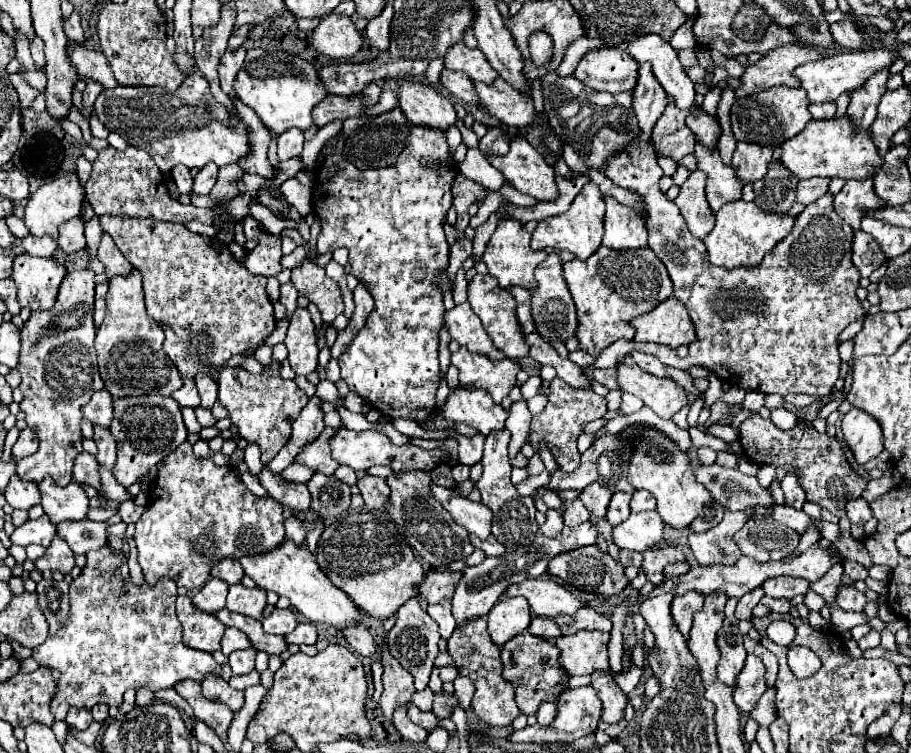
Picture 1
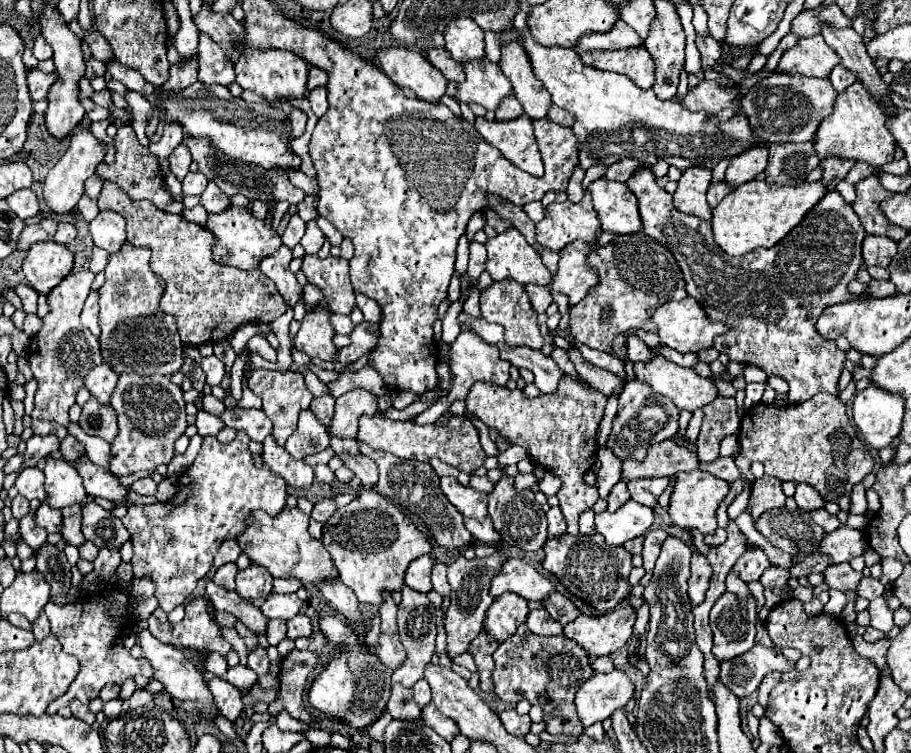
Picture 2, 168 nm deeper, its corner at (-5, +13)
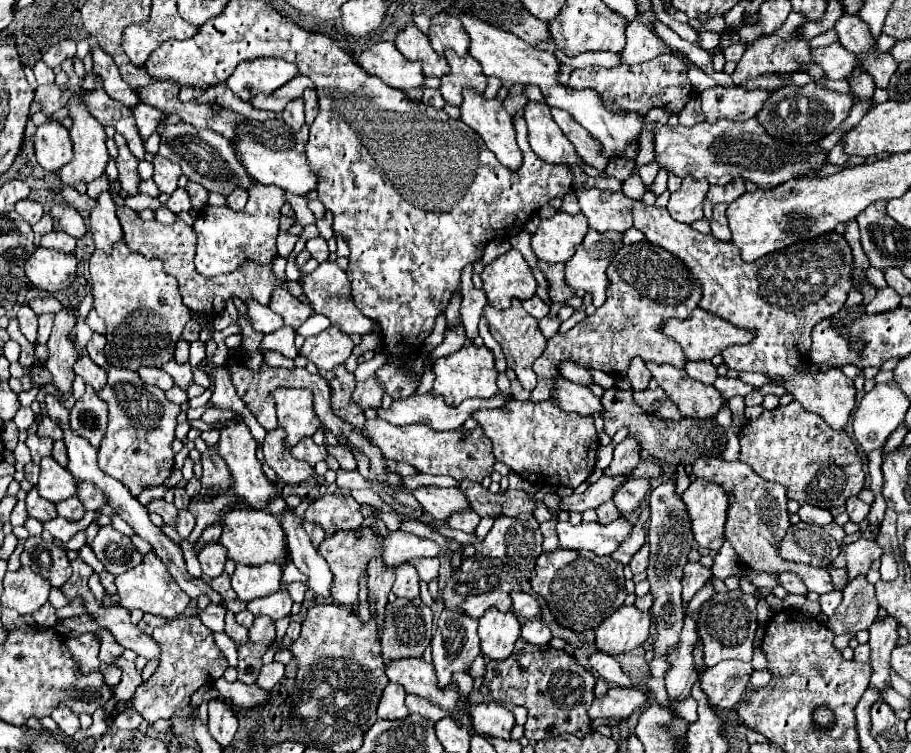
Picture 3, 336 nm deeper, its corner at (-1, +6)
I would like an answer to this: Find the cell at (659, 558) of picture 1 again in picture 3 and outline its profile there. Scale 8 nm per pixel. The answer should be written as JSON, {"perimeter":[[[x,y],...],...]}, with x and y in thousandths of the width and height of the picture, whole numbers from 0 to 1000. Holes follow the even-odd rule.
{"perimeter":[[[708,721],[708,724],[693,740],[690,753],[693,753],[693,758],[695,758],[697,764],[699,764],[699,761],[706,761],[708,753],[710,753],[710,745],[712,745],[712,724]]]}

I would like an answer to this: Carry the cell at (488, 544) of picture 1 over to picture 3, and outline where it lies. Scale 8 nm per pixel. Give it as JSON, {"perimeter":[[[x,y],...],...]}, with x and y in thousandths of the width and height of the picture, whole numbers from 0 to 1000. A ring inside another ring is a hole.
{"perimeter":[[[506,679],[506,681],[497,681],[493,689],[491,689],[491,697],[495,703],[506,703],[510,708],[519,708],[521,700],[526,697],[526,684],[519,684],[519,679]]]}

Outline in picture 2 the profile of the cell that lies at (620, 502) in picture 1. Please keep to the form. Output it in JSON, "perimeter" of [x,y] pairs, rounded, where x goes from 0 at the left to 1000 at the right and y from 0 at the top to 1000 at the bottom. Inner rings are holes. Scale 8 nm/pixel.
{"perimeter":[[[679,637],[675,645],[673,645],[673,651],[671,651],[671,656],[666,659],[666,667],[668,667],[668,680],[675,680],[679,672],[684,672],[688,664],[690,664],[693,659],[690,659],[690,651],[688,651],[688,640],[686,637]]]}

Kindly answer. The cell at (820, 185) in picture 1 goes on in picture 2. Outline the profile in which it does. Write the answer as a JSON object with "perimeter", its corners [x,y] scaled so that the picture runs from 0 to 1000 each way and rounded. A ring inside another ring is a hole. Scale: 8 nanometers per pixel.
{"perimeter":[[[903,212],[899,218],[899,223],[903,226],[901,242],[906,244],[906,250],[914,252],[919,247],[919,242],[923,242],[928,236],[928,231],[932,228],[932,223],[936,218],[939,218],[939,212]]]}

